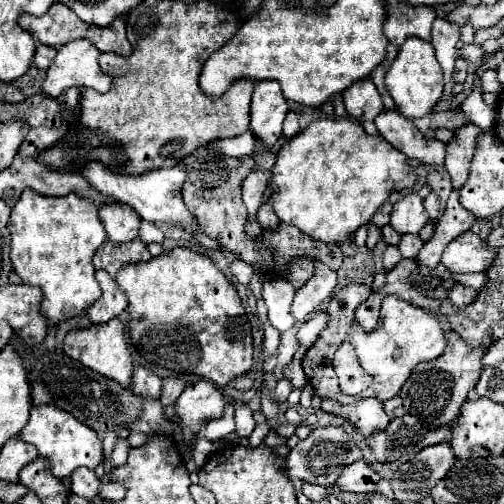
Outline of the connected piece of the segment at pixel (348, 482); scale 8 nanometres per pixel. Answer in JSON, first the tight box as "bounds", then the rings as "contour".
{"bounds":[334,459,380,493],"contour":[[[358,459],[342,471],[342,475],[336,479],[334,485],[352,493],[370,493],[376,489],[378,481],[380,481],[380,475],[374,473],[368,463]]]}

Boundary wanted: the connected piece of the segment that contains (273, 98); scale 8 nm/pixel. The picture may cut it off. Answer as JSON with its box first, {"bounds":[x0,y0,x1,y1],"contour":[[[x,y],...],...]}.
{"bounds":[250,81,288,149],"contour":[[[278,81],[254,83],[250,129],[252,129],[254,137],[266,149],[270,149],[274,143],[278,143],[278,139],[282,135],[282,121],[284,121],[286,113],[288,113],[288,103],[282,97]]]}

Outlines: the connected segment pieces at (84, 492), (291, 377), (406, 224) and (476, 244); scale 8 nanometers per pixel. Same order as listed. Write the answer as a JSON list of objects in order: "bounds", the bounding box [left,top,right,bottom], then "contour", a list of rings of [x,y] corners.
[{"bounds":[70,469,102,501],"contour":[[[76,469],[76,473],[72,473],[70,479],[72,479],[70,491],[74,495],[80,495],[80,497],[88,499],[88,501],[92,501],[96,497],[98,487],[102,485],[92,469]]]},{"bounds":[282,359,308,389],"contour":[[[292,359],[284,369],[282,369],[282,377],[290,381],[292,389],[302,389],[308,381],[304,377],[304,371],[302,371],[302,365],[298,359]]]},{"bounds":[390,193,428,235],"contour":[[[416,193],[406,195],[402,201],[398,201],[392,209],[392,217],[390,217],[390,227],[394,231],[398,231],[400,235],[412,233],[418,235],[420,229],[428,223],[428,213],[424,211],[422,205],[422,197],[418,197]]]},{"bounds":[442,231,496,273],"contour":[[[466,231],[452,239],[442,255],[442,265],[452,273],[484,271],[496,249],[488,247],[476,233]]]}]

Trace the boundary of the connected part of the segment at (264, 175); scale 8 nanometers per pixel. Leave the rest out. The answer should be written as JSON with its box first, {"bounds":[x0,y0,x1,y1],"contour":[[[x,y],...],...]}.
{"bounds":[242,171,268,215],"contour":[[[252,171],[244,183],[242,183],[242,201],[248,207],[250,215],[256,215],[256,211],[262,205],[262,199],[268,186],[268,171]]]}

